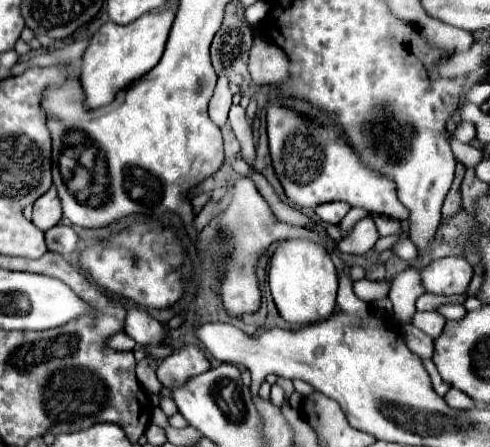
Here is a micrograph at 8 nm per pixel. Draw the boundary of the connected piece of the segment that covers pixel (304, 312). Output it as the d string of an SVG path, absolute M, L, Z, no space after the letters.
M283 239L269 259L269 289L281 317L289 323L303 325L327 319L335 309L337 273L329 251L311 239Z

